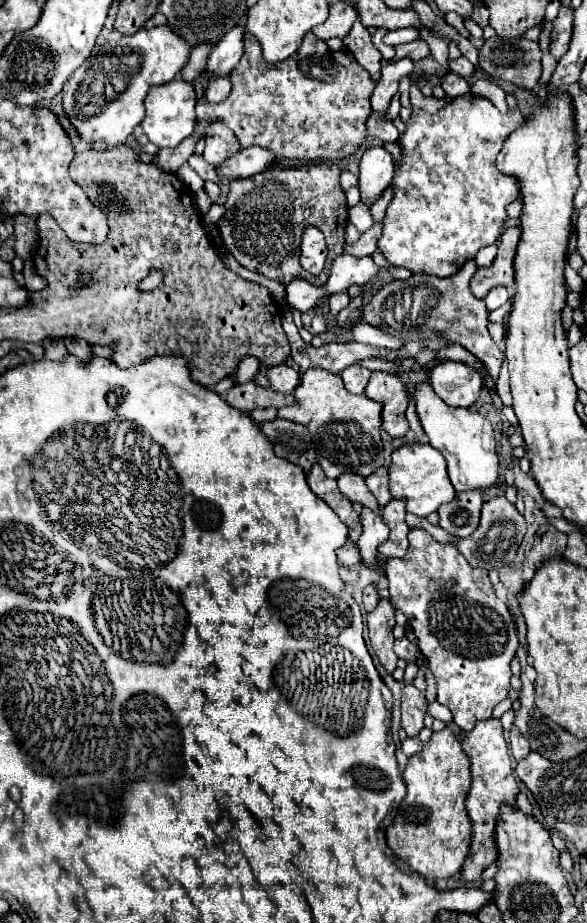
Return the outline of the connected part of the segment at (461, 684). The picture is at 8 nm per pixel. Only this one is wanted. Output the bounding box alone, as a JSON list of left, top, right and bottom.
[386,528,518,730]

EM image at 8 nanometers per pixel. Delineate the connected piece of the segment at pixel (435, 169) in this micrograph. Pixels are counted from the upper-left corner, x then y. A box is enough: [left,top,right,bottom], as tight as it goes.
[378,94,524,278]

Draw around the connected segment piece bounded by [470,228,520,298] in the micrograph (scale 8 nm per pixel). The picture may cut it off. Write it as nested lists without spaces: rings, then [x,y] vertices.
[[[506,228],[500,244],[498,254],[490,266],[480,266],[470,282],[470,290],[476,298],[484,298],[494,286],[514,286],[514,268],[512,260],[516,254],[516,246],[520,240],[520,228]]]

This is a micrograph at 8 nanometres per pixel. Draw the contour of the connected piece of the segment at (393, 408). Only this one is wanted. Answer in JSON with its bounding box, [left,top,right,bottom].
[364,372,408,438]

